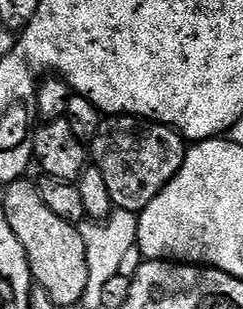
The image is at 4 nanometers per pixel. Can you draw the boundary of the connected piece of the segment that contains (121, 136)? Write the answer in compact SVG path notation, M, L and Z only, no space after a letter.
M110 115L103 120L92 142L92 161L100 175L104 175L108 195L115 206L139 214L180 171L187 148L182 134L169 125L160 125L140 117Z

